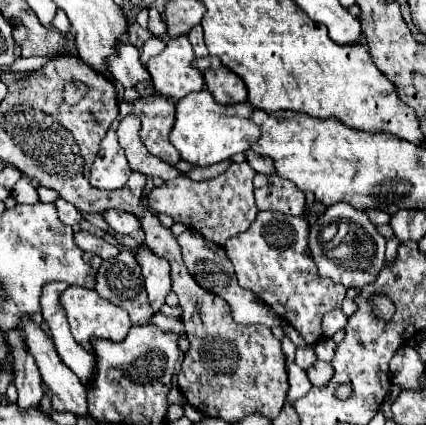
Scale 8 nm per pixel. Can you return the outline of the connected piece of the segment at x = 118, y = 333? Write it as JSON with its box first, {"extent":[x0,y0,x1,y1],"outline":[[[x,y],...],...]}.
{"extent":[60,286,130,350],"outline":[[[68,286],[64,290],[64,294],[60,296],[60,306],[64,308],[66,312],[66,318],[68,318],[68,324],[70,324],[70,332],[74,336],[74,340],[78,344],[82,344],[82,348],[90,350],[90,338],[96,336],[96,338],[106,338],[106,340],[124,340],[128,330],[130,330],[130,318],[128,318],[128,312],[110,304],[108,300],[100,298],[96,294],[96,290],[88,290],[88,288],[82,288],[82,286]]]}

